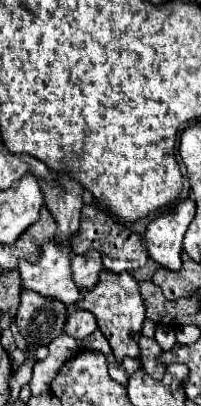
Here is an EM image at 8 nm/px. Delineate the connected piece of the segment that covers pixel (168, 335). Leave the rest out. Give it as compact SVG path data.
M157 326L155 340L159 342L159 346L163 350L169 350L175 344L175 332L173 332L173 328L169 328L169 326Z

